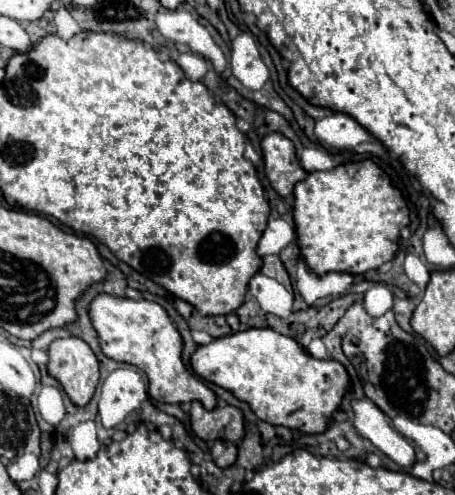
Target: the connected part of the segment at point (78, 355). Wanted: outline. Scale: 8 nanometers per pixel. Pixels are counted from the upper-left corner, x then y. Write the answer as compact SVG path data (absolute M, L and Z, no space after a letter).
M78 337L56 339L48 347L48 373L78 407L88 405L98 387L98 361L88 343Z

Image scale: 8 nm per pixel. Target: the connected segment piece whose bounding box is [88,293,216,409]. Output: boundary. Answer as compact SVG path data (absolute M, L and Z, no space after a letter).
M98 293L88 309L92 327L98 333L102 353L118 363L130 363L148 375L148 395L164 403L200 401L206 409L216 407L216 395L182 363L182 339L168 313L152 301L114 297Z

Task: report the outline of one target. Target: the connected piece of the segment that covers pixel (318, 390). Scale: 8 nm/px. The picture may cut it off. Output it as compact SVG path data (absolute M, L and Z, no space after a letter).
M252 327L226 337L218 337L208 345L198 345L198 349L192 353L190 365L204 381L224 387L226 391L232 391L240 401L248 403L262 421L304 433L322 433L332 419L332 413L340 407L344 393L350 389L348 373L338 361L314 359L292 337L280 335L272 329Z

